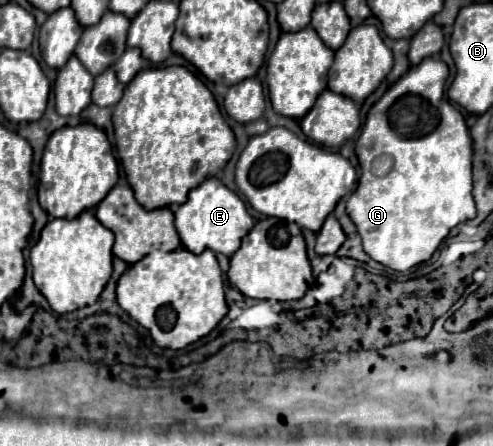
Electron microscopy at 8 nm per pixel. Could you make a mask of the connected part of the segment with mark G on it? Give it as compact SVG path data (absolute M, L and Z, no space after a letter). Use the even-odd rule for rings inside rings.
M425 58L419 66L411 66L367 114L363 130L357 138L355 152L361 164L361 178L357 190L347 200L347 214L357 226L359 236L363 238L365 252L379 264L393 270L409 270L425 260L437 250L443 238L459 222L475 218L475 202L471 196L471 136L463 116L457 108L445 102L445 80L449 68L439 58ZM377 156L391 156L393 168L385 176L375 176L371 164Z

